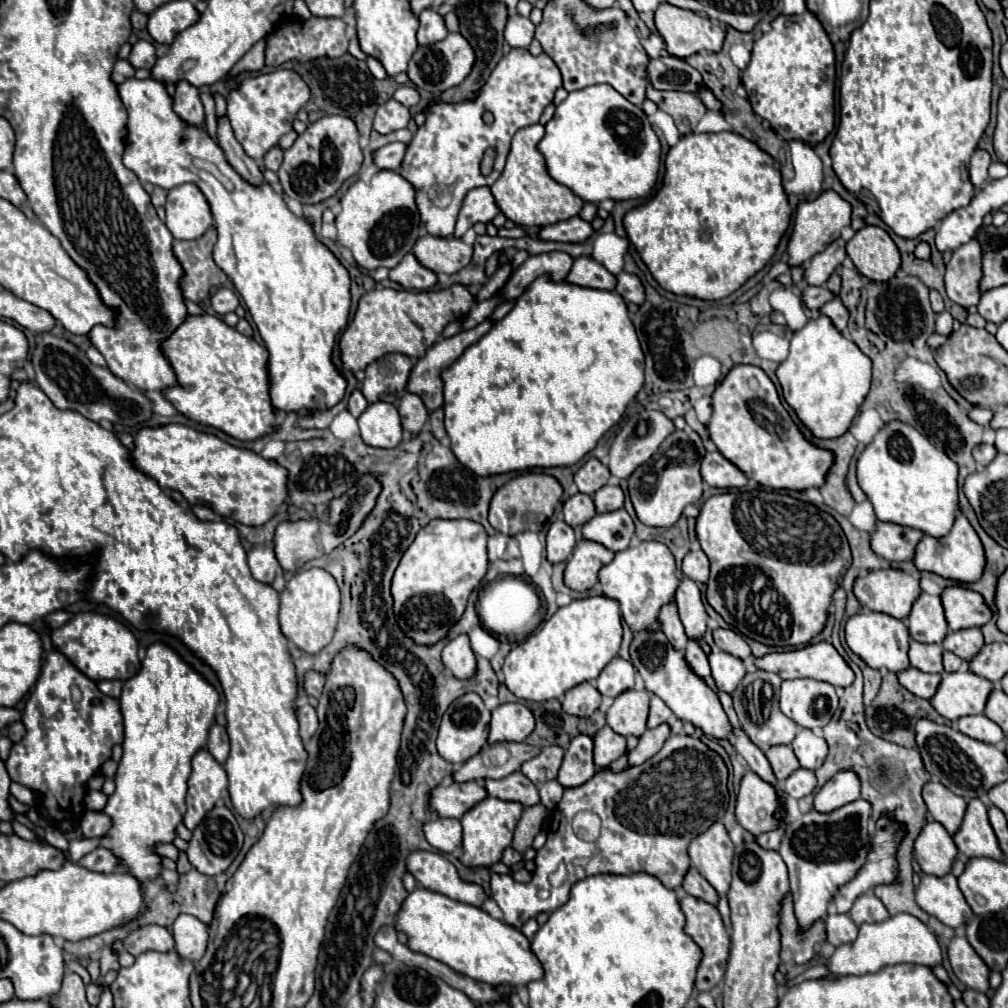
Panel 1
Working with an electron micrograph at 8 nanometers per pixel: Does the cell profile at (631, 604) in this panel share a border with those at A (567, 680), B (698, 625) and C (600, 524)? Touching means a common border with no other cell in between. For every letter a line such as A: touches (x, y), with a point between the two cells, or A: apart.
A: touches (615, 603)
B: touches (678, 587)
C: touches (622, 550)

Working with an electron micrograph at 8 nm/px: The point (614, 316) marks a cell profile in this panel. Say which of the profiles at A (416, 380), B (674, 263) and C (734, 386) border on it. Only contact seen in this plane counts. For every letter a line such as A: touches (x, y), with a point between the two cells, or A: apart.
A: touches (457, 360)
B: apart
C: apart

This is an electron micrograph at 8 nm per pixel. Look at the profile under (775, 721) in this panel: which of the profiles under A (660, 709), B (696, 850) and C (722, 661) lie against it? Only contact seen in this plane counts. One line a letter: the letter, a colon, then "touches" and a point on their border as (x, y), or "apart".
A: apart
B: apart
C: touches (740, 679)

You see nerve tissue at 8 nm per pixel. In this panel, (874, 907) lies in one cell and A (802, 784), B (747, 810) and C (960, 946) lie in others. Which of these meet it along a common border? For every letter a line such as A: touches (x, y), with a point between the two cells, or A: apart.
A: apart
B: apart
C: apart

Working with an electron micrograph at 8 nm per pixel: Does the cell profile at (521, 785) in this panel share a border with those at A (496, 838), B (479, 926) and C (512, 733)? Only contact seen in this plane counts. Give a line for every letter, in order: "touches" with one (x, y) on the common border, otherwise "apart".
A: touches (507, 800)
B: apart
C: apart

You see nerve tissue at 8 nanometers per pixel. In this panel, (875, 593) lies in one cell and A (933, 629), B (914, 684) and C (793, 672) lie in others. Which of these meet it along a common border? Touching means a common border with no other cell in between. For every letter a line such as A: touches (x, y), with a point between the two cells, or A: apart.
A: touches (911, 606)
B: apart
C: apart

